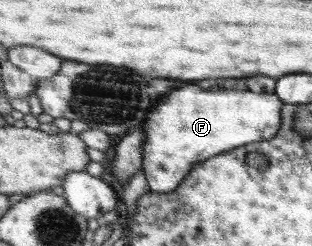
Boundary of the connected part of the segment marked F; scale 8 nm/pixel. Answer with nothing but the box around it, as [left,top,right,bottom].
[140,86,282,193]

